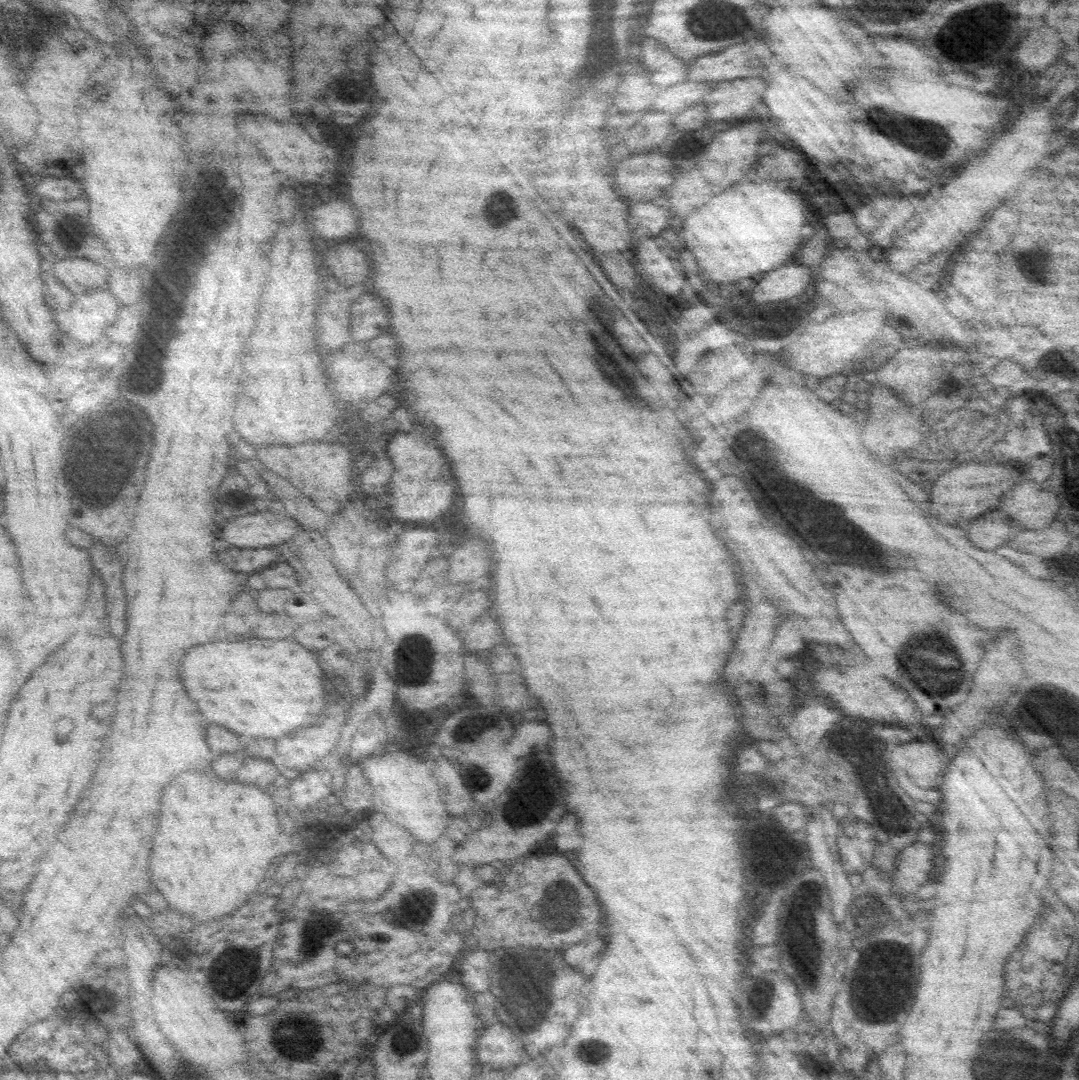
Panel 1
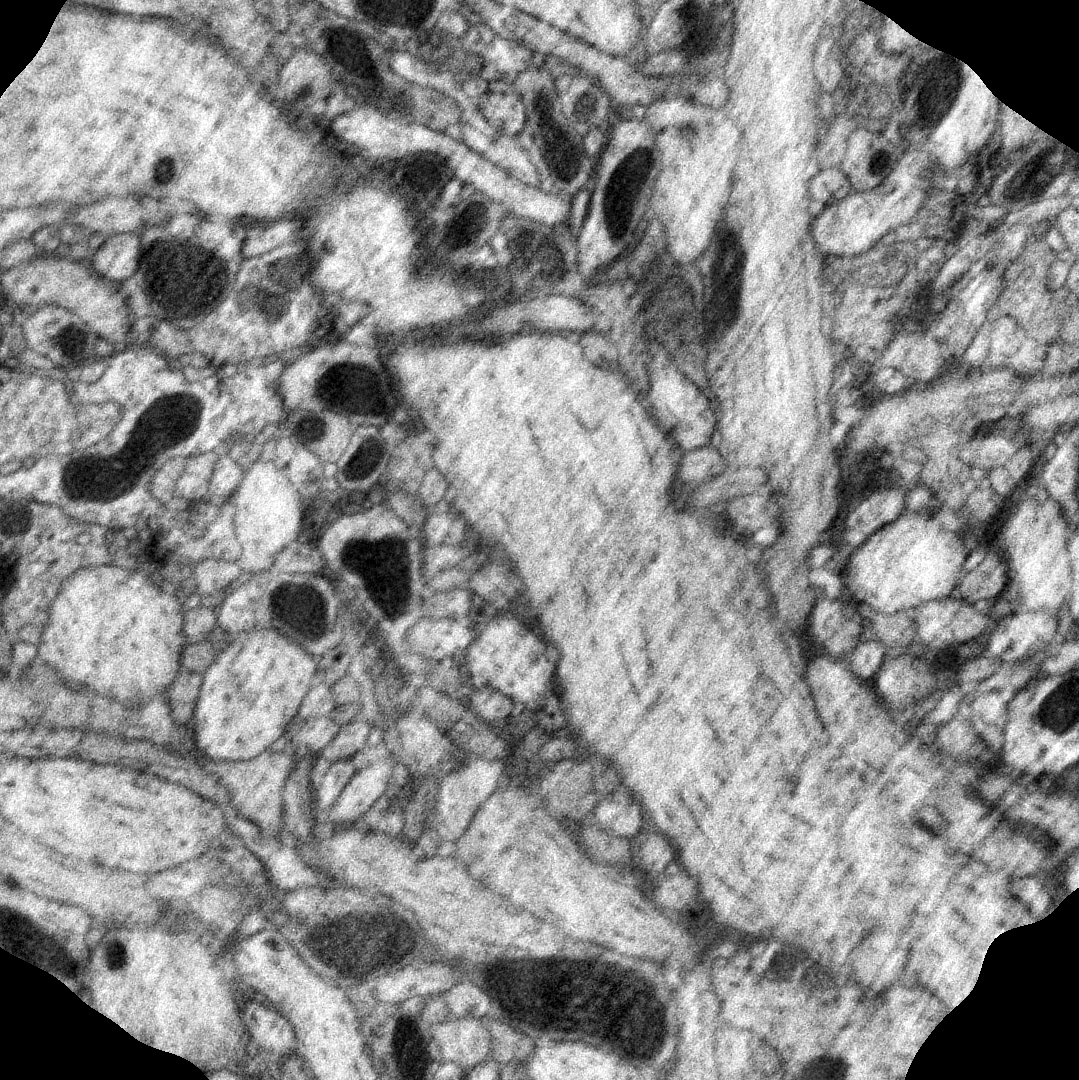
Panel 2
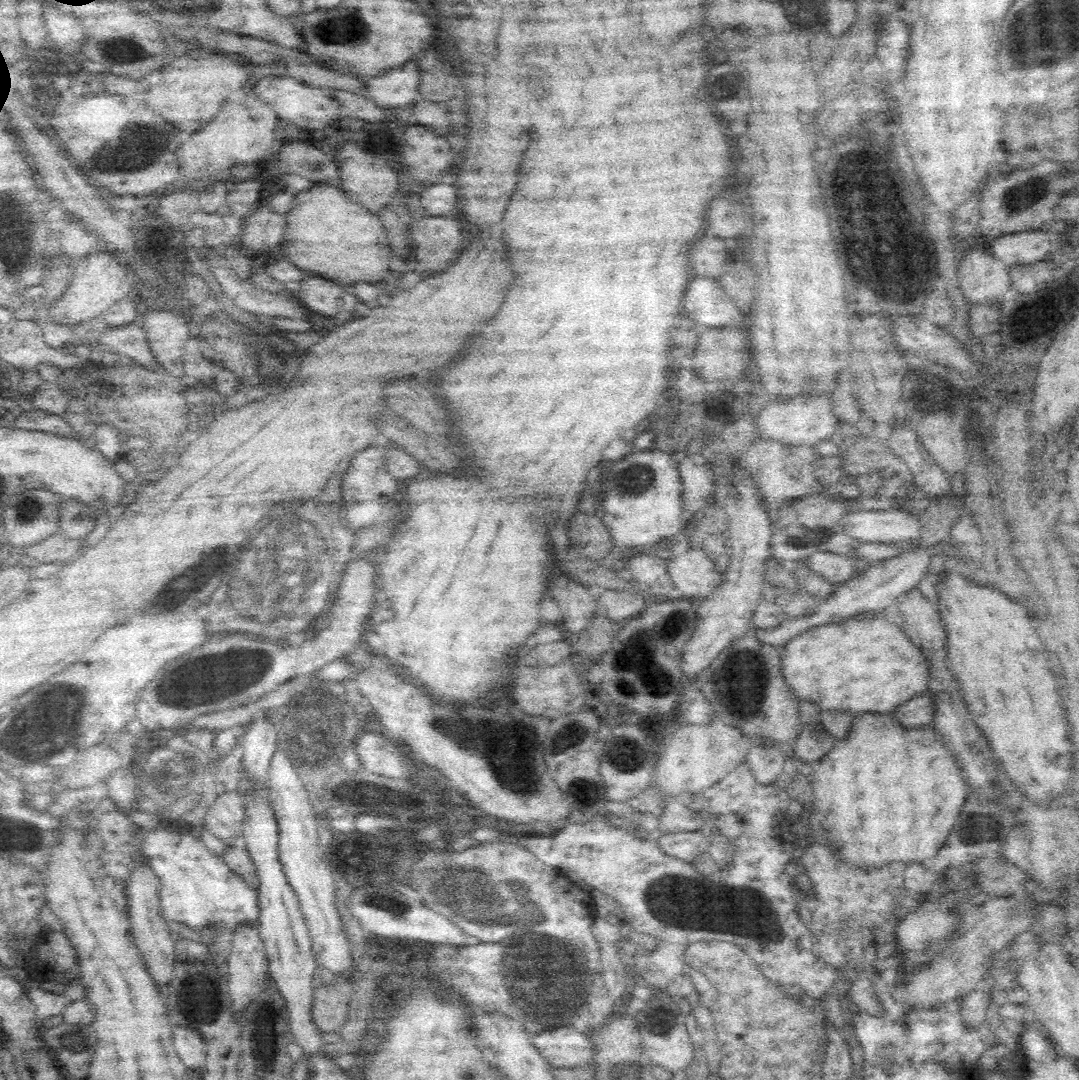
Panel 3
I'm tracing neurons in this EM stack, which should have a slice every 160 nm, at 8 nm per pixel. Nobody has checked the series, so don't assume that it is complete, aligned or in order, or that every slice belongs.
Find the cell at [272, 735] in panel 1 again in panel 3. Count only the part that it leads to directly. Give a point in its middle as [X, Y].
[861, 667]

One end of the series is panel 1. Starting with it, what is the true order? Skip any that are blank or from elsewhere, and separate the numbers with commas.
1, 2, 3

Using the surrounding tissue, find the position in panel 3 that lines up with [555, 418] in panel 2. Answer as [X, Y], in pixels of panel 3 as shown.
[433, 602]

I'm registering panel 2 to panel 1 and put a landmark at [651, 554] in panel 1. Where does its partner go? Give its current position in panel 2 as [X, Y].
[597, 442]

